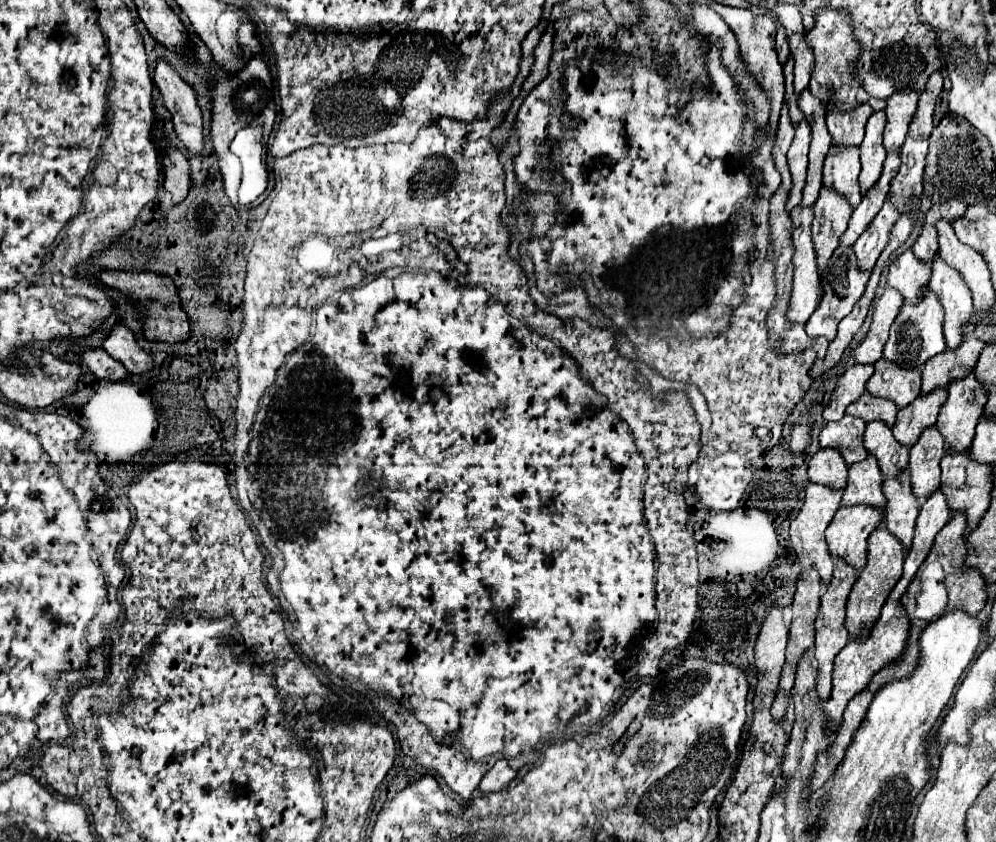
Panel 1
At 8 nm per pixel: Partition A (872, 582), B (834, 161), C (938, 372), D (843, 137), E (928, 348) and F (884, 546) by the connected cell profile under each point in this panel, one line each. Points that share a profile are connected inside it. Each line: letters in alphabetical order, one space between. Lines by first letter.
A F
B
C
D
E

